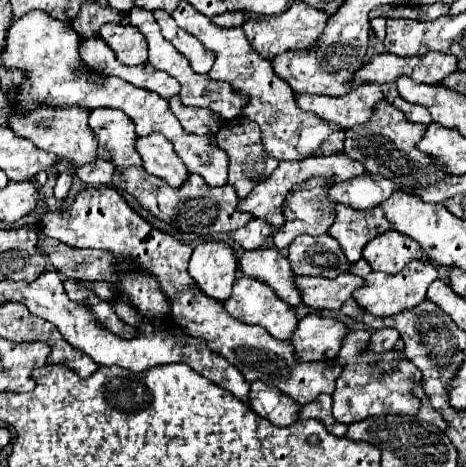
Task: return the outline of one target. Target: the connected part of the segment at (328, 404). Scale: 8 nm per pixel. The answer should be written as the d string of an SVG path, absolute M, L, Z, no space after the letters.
M332 396L328 398L316 398L304 406L300 406L300 420L308 420L308 418L316 418L320 422L324 422L324 426L328 428L328 432L336 434L336 436L344 436L346 434L346 424L340 424L334 420L332 416Z

